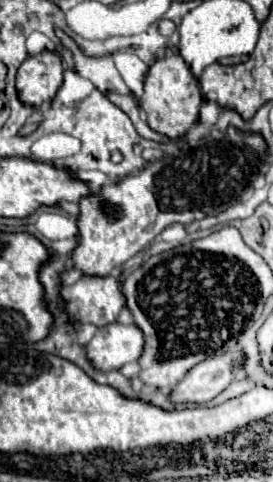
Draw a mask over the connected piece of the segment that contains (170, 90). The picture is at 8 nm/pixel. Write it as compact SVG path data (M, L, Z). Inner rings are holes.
M166 49L166 57L162 61L152 63L144 81L144 95L140 99L140 109L146 111L148 125L170 139L182 137L198 121L200 105L202 105L202 93L186 61L180 57L178 51Z

